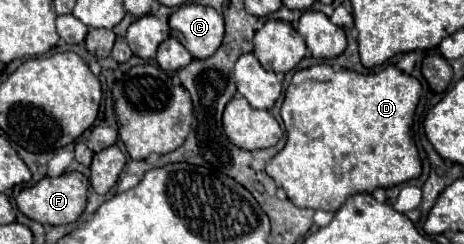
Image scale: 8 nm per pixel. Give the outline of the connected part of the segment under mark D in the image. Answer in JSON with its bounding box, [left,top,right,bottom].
[266,64,422,212]

